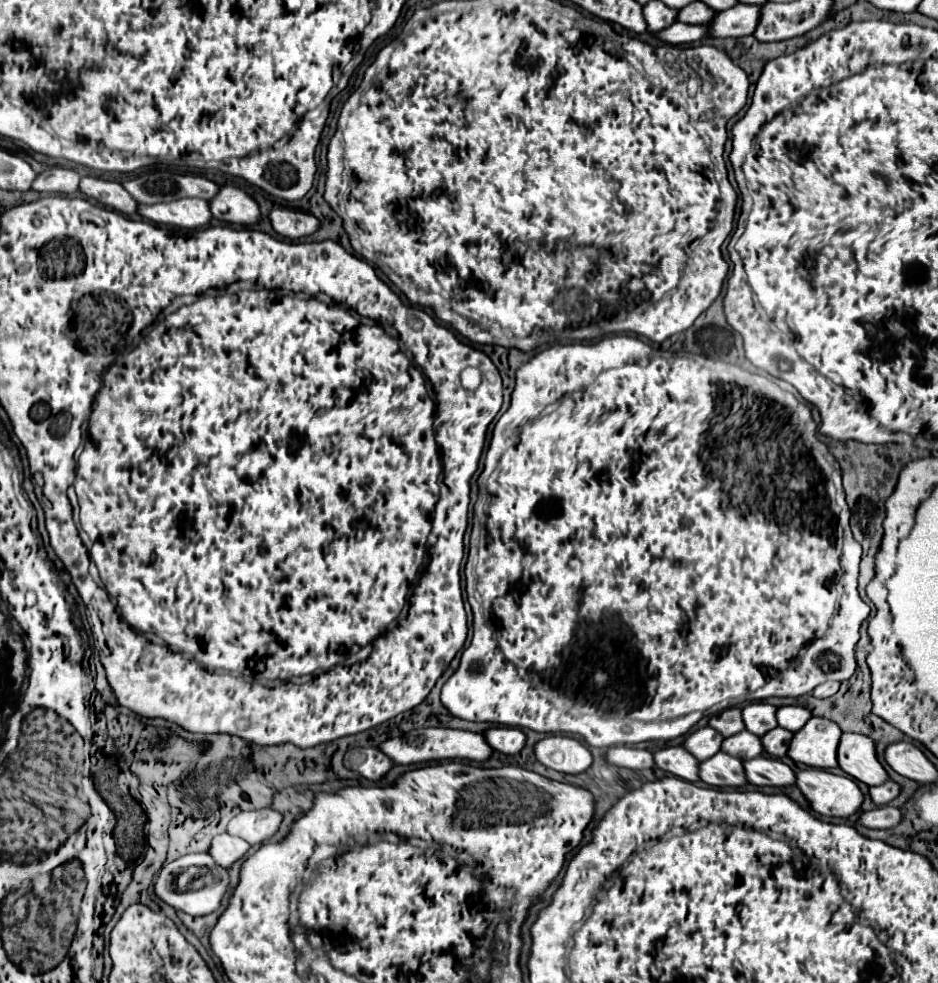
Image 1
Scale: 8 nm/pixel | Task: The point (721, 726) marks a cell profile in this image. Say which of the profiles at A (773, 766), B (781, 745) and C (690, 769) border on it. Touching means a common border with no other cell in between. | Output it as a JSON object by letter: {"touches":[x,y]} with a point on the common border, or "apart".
{"A":"apart","B":"apart","C":"apart"}

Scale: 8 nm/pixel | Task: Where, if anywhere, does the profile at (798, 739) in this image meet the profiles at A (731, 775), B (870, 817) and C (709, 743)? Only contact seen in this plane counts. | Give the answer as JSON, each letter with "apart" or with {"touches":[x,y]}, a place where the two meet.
{"A":"apart","B":"apart","C":"apart"}

